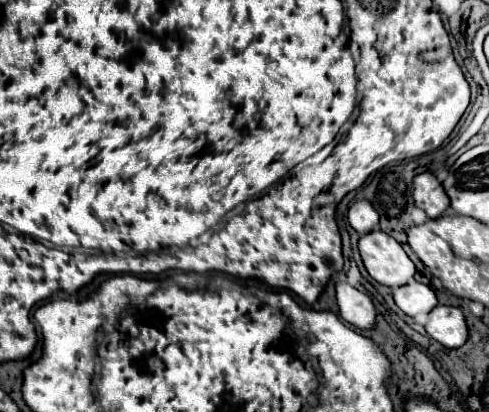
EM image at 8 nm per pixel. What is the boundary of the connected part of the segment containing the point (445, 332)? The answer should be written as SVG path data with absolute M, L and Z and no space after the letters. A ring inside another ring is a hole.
M435 306L427 316L425 330L433 340L443 344L445 348L459 348L467 340L465 316L455 306Z

